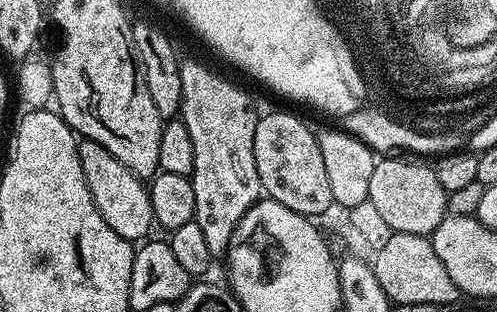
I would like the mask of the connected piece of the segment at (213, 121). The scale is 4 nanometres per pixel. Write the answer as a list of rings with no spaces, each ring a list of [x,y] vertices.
[[[181,61],[182,104],[179,121],[186,124],[186,132],[190,132],[190,141],[194,144],[194,168],[190,175],[194,188],[194,221],[202,228],[206,236],[206,245],[212,256],[227,255],[228,245],[232,239],[234,228],[242,220],[242,216],[254,203],[261,201],[262,191],[258,180],[258,164],[254,164],[254,128],[258,111],[252,98],[240,86],[235,86],[228,78],[215,74],[208,66],[200,62]]]

